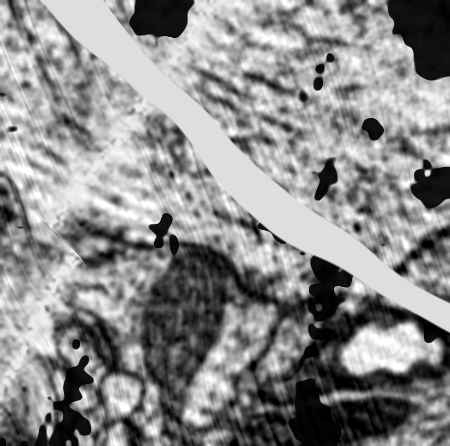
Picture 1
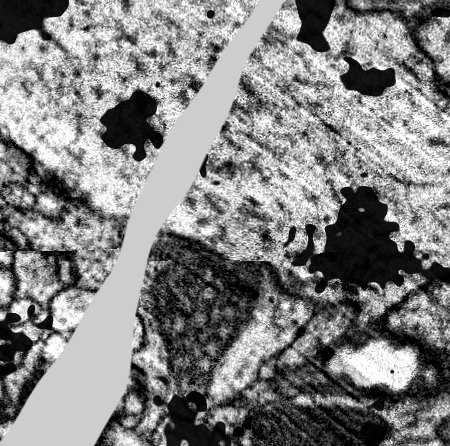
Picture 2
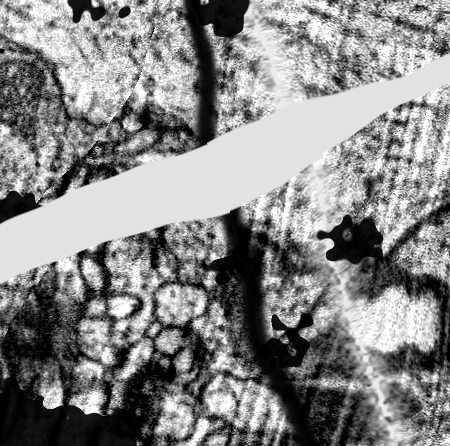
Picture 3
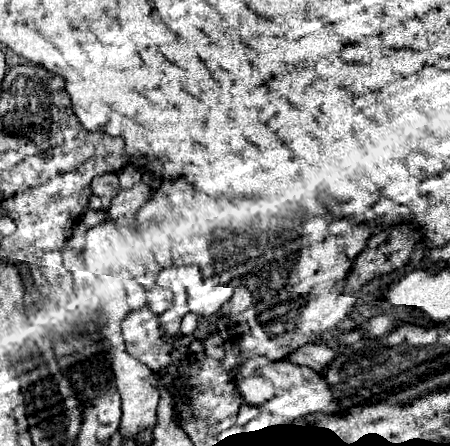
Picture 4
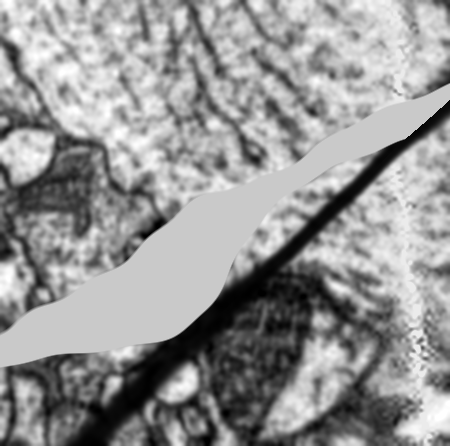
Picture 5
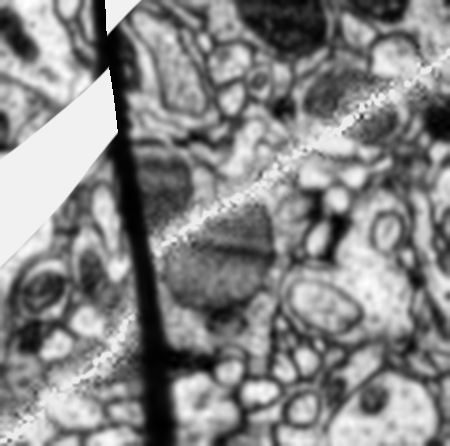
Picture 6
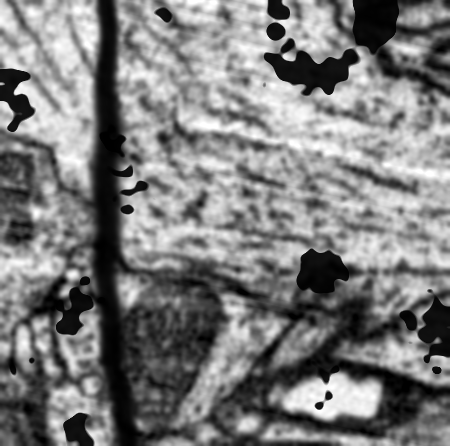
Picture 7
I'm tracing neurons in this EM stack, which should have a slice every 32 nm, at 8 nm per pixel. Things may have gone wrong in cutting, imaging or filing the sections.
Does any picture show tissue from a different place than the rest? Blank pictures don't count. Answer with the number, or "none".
6

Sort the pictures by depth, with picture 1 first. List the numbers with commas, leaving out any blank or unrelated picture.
1, 2, 3, 4, 5, 7

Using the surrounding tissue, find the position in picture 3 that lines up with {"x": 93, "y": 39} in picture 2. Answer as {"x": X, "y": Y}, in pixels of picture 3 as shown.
{"x": 149, "y": 12}

